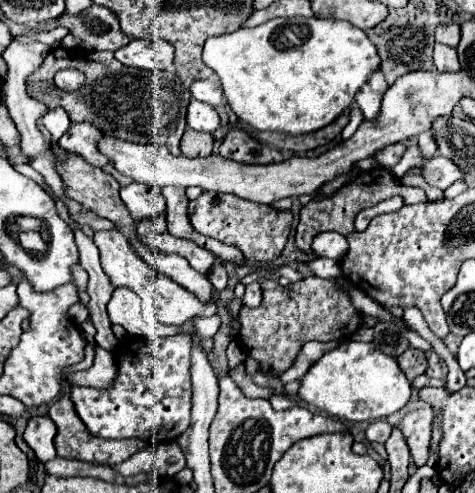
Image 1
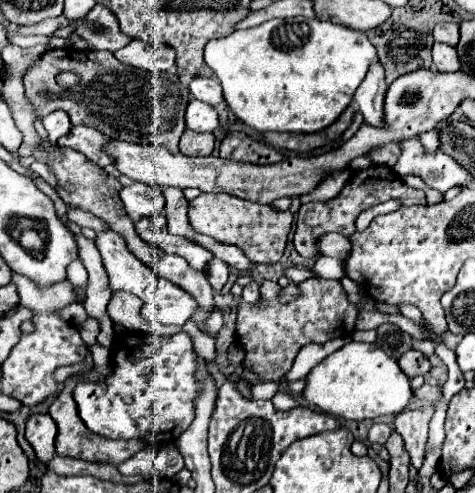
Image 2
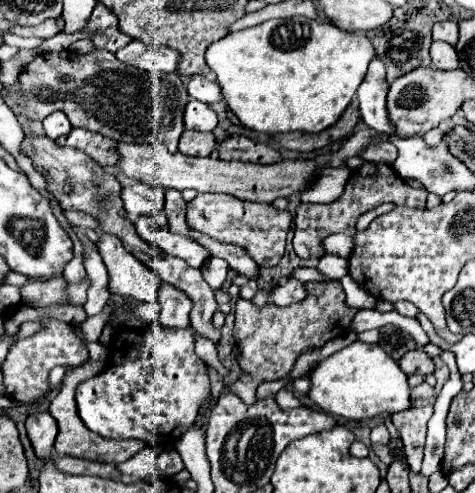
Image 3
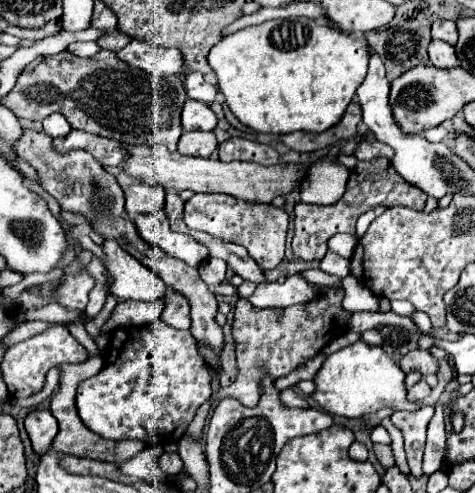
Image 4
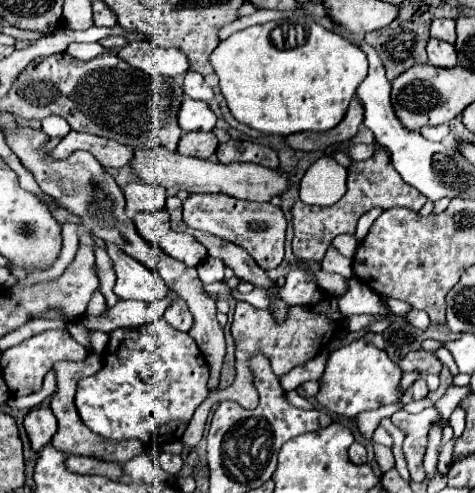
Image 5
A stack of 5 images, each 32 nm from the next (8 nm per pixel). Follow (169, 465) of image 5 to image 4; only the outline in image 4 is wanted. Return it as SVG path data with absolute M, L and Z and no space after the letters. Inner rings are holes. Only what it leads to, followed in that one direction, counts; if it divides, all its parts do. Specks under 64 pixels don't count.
M164 452L164 454L158 458L158 466L160 466L160 470L164 470L164 472L170 474L170 476L180 474L182 468L184 468L178 452Z

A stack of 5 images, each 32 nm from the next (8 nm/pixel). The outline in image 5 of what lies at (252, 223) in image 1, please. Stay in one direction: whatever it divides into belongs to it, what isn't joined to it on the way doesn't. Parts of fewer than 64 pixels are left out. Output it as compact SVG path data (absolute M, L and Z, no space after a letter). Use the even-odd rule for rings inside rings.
M190 194L190 198L184 200L184 222L188 228L204 230L246 248L256 264L260 264L264 270L276 268L284 258L284 236L288 220L284 212L270 202L246 202L226 194ZM252 224L264 224L266 230L256 230Z

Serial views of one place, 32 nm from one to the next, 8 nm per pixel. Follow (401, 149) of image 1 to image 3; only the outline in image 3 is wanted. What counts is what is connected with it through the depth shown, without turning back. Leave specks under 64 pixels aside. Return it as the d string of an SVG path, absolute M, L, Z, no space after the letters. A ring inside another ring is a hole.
M380 142L380 144L368 146L360 156L362 156L364 160L368 160L368 162L386 162L386 164L392 166L392 162L394 162L396 156L398 156L398 150L396 150L394 144Z

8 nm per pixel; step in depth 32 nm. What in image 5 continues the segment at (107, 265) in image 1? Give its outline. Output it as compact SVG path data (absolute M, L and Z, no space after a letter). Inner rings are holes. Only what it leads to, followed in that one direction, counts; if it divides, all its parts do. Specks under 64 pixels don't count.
M106 244L106 252L116 272L114 294L118 298L154 302L168 294L168 286L160 276L150 272L132 256L124 254L120 248L116 248L116 244Z

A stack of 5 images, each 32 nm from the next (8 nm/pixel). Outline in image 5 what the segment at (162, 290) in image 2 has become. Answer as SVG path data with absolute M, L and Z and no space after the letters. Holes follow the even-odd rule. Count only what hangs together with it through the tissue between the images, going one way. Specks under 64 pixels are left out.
M170 292L170 296L172 296L172 304L170 304L168 310L164 312L164 320L166 320L172 328L182 330L182 332L188 332L188 330L192 328L192 314L190 314L190 310L188 310L188 304L186 304L180 296L174 296L172 292Z

